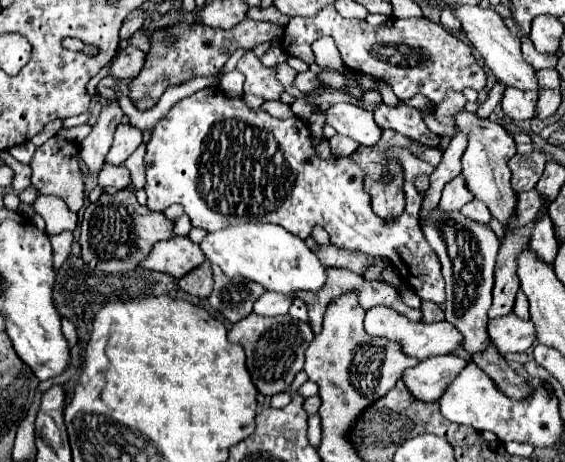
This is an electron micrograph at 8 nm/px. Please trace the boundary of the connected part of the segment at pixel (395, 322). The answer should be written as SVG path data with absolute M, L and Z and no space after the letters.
M382 305L372 307L372 309L366 311L364 327L366 327L368 335L386 337L388 341L398 343L404 355L416 357L416 359L428 359L428 357L452 353L462 343L460 331L456 331L454 325L448 325L446 321L440 321L440 323L414 323L414 321L408 321L404 315L396 313L394 309L388 309L388 307L382 307Z

